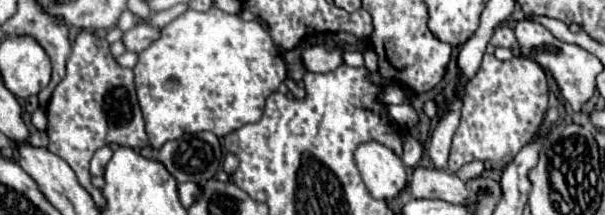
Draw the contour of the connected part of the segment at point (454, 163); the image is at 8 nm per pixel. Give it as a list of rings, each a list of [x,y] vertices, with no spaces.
[[[485,53],[479,73],[465,85],[465,97],[461,107],[461,123],[453,135],[453,147],[449,155],[449,169],[459,171],[465,163],[475,159],[483,161],[487,169],[503,169],[513,161],[513,157],[535,137],[537,127],[541,125],[547,111],[547,75],[545,71],[531,59],[513,57],[509,61],[499,61],[493,55]]]

